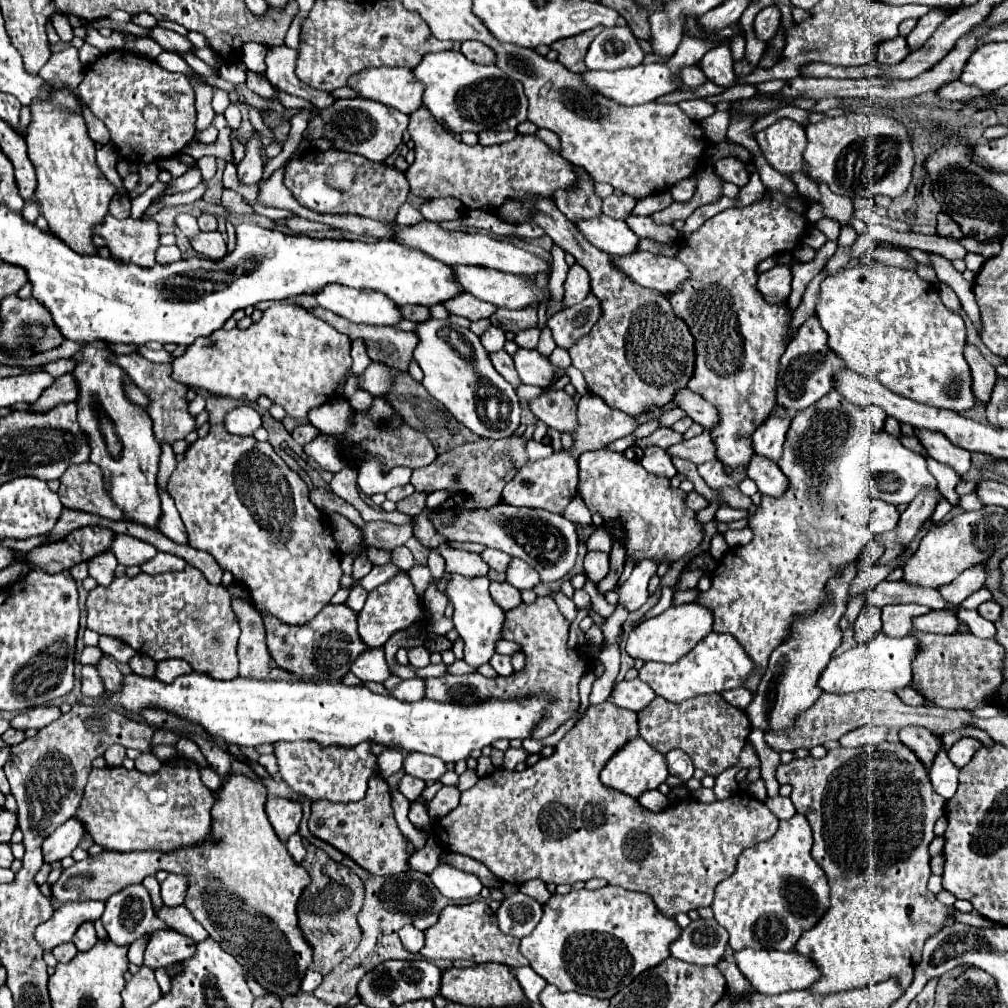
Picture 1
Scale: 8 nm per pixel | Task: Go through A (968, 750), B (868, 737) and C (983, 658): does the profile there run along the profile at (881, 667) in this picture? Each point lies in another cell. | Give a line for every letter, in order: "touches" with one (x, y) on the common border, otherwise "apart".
A: apart
B: apart
C: touches (916, 656)

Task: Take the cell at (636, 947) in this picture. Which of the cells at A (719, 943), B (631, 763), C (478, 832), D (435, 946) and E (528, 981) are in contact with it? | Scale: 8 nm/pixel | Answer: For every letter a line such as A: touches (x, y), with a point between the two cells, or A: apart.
A: touches (671, 942)
B: apart
C: touches (647, 894)
D: touches (523, 954)
E: touches (539, 974)

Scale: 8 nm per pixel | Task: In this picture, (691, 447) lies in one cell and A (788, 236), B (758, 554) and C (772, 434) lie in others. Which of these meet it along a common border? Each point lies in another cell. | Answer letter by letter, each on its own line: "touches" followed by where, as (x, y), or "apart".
A: touches (713, 443)
B: apart
C: apart

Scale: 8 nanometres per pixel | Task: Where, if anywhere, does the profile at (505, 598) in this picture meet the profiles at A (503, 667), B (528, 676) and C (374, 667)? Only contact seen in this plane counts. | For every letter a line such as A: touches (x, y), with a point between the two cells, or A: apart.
A: apart
B: touches (513, 607)
C: apart

